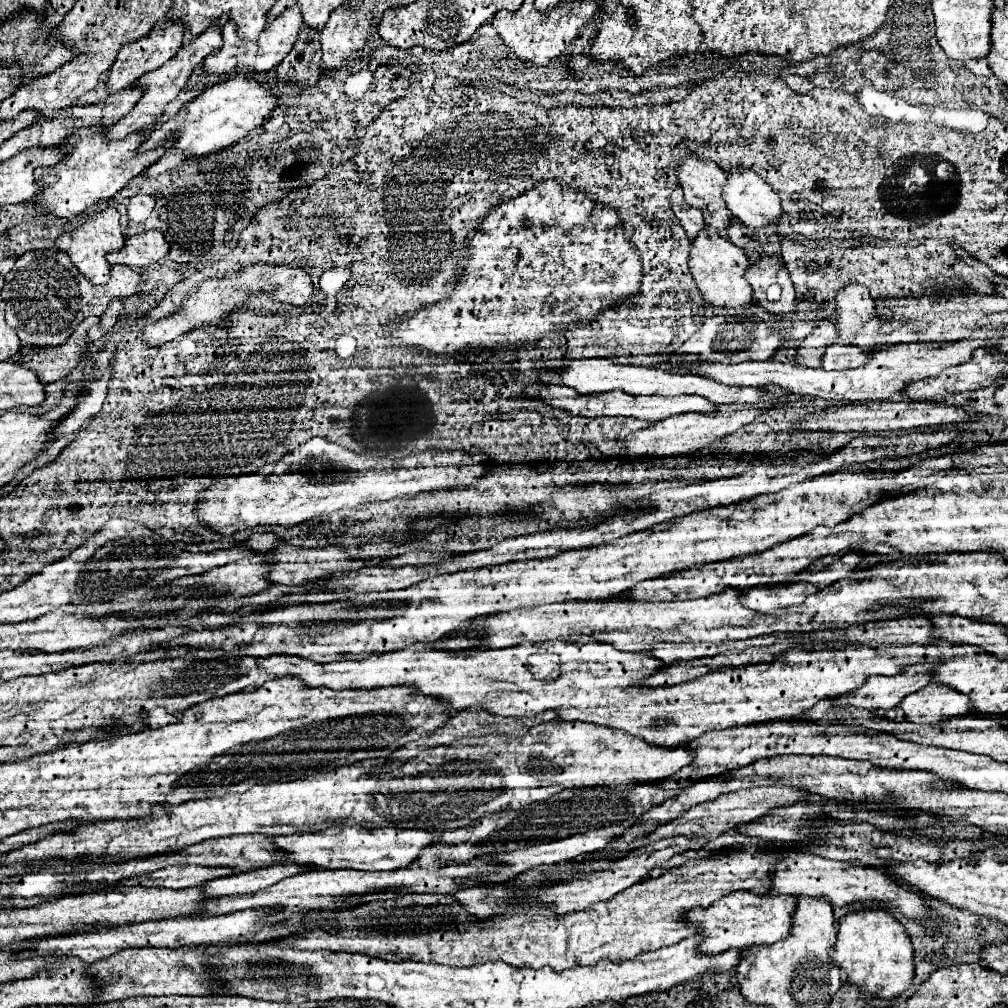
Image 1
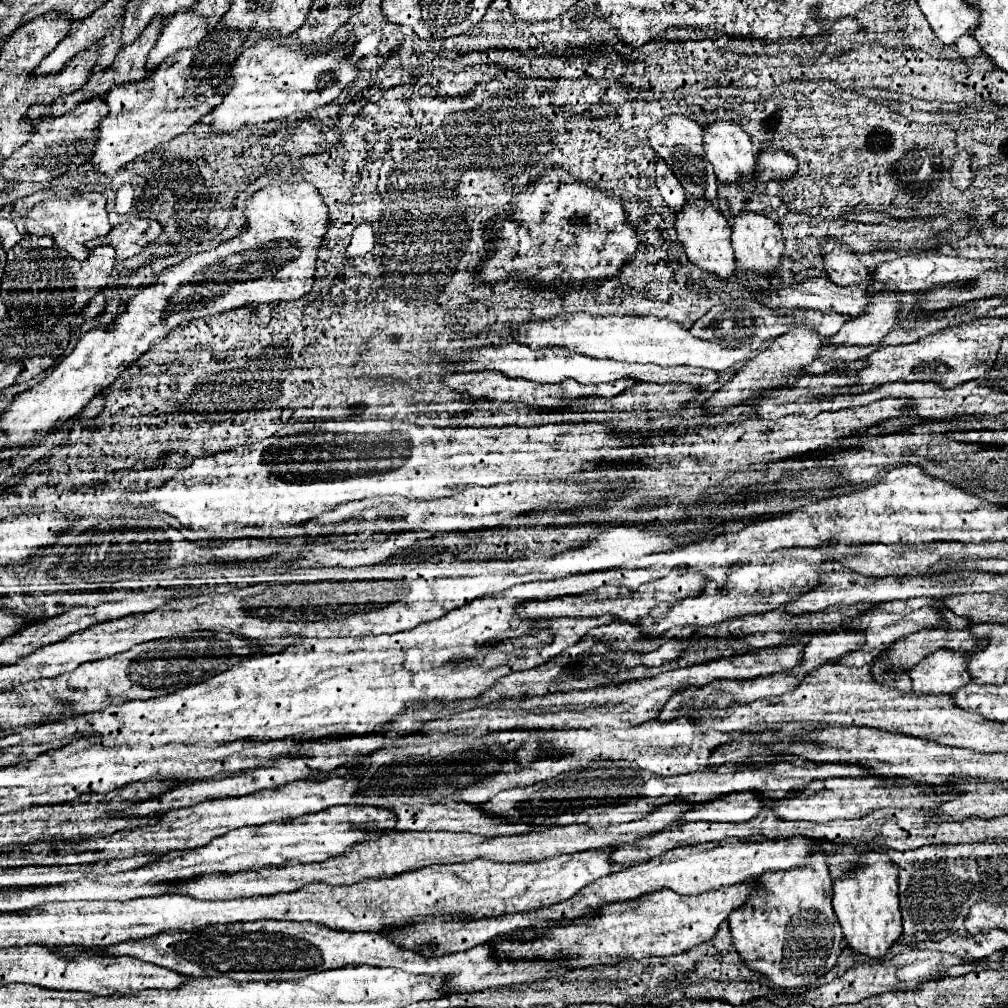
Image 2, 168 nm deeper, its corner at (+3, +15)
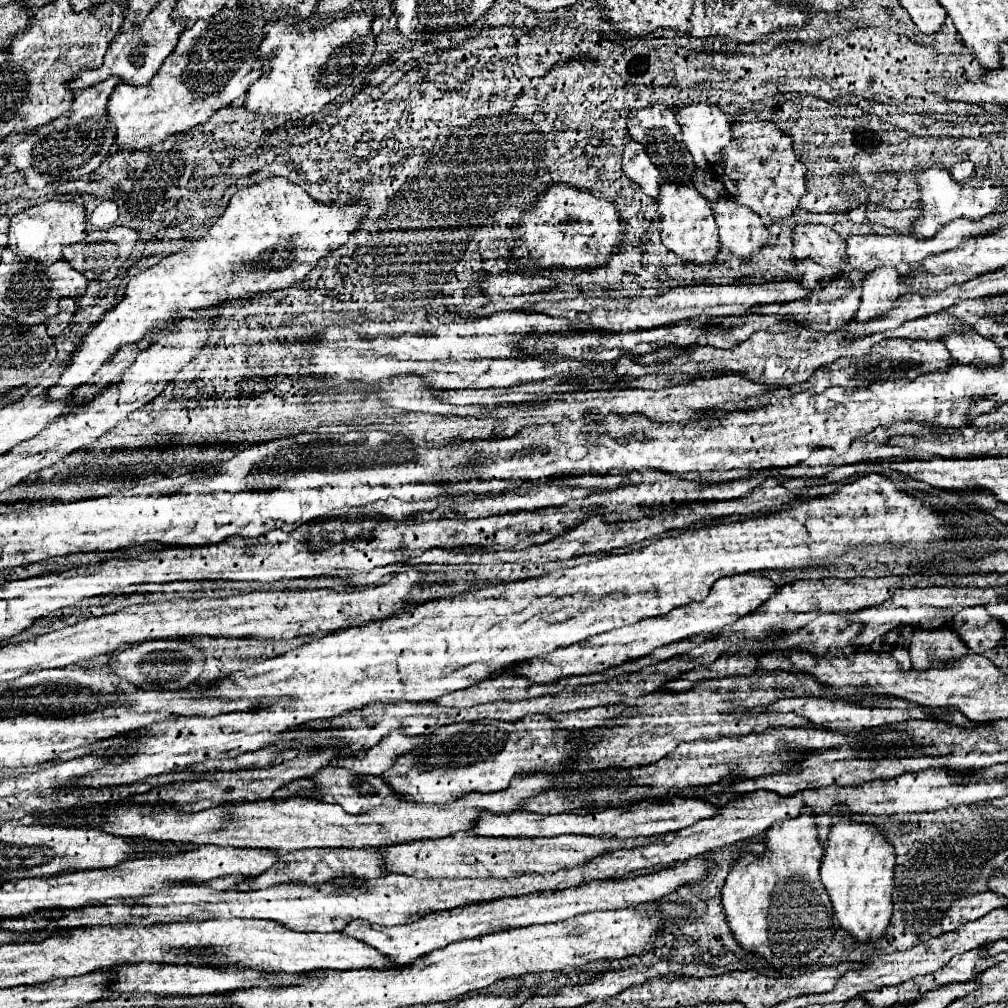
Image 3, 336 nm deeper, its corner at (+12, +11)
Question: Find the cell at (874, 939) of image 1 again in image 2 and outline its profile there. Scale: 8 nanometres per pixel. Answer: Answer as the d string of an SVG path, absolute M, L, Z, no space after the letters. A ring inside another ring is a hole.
M865 854L855 860L855 864L859 864L859 870L833 884L833 910L841 924L847 946L879 960L903 934L897 898L897 864L877 854Z

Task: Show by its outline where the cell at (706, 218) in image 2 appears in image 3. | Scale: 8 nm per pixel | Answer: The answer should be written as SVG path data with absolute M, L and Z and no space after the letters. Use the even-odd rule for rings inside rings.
M662 184L660 196L658 196L658 214L662 220L662 244L696 264L708 264L716 258L720 244L718 244L718 228L712 216L710 202L694 188L684 184Z

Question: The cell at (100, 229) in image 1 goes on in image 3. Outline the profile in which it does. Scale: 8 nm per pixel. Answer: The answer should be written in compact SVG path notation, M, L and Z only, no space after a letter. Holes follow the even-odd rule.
M48 200L44 204L26 208L12 216L10 230L8 230L8 248L14 250L14 254L20 260L34 260L40 264L54 264L62 258L62 248L68 244L82 242L86 238L86 214L84 206L80 206L74 200Z

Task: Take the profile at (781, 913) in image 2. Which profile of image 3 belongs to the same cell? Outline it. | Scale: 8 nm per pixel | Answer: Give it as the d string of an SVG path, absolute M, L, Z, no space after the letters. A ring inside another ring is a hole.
M804 808L804 812L800 812L798 818L776 822L772 828L768 828L764 836L764 846L766 846L764 856L744 854L730 866L726 884L722 888L722 904L726 920L732 928L736 942L744 950L766 958L776 970L794 972L804 966L812 968L814 964L818 964L834 932L838 930L838 920L832 914L830 896L820 882L820 860L824 848L820 846L816 832L816 816L812 816L812 812Z

